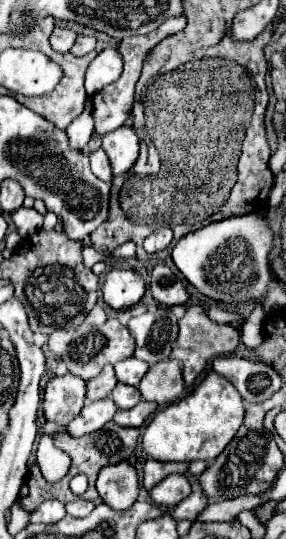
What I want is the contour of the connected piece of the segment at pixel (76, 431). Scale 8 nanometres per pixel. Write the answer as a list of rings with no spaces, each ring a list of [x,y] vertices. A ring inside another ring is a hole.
[[[102,399],[85,404],[82,411],[64,427],[64,431],[72,437],[82,437],[103,428],[104,423],[112,421],[114,413],[118,411],[118,407],[114,405],[114,401]]]

